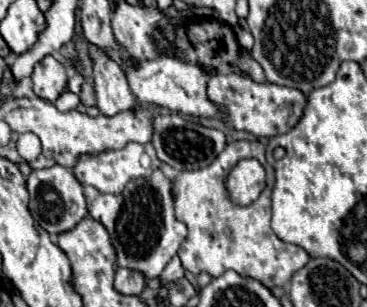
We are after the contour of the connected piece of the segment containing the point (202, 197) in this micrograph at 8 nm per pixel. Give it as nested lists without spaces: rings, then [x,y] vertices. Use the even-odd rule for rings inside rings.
[[[238,140],[226,144],[220,156],[200,170],[184,170],[174,178],[174,204],[176,218],[188,226],[188,236],[180,246],[180,260],[186,270],[192,274],[208,272],[210,276],[220,276],[224,270],[236,270],[242,276],[250,276],[260,280],[264,286],[288,288],[288,280],[294,272],[308,264],[310,256],[296,244],[282,242],[270,226],[272,218],[272,202],[270,202],[270,186],[274,184],[272,166],[266,162],[266,148],[258,140]],[[232,148],[238,148],[240,158],[258,158],[266,168],[266,188],[260,198],[242,208],[226,198],[222,198],[222,180],[226,172],[232,168]]]

